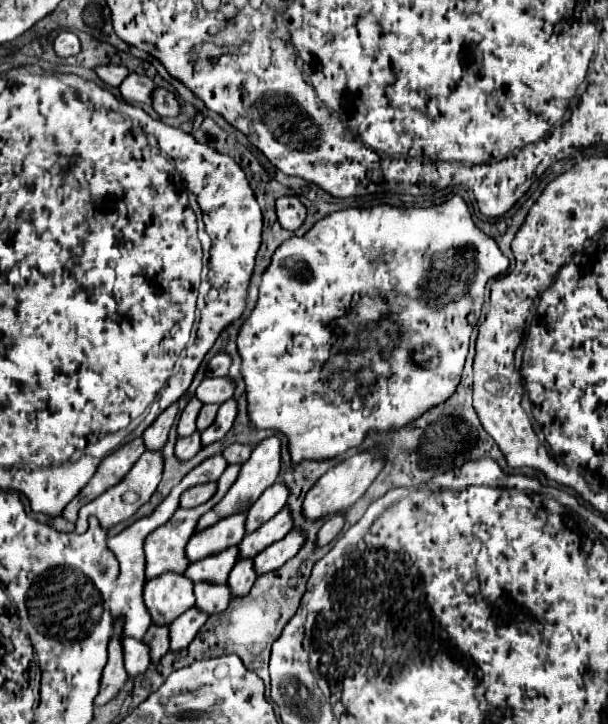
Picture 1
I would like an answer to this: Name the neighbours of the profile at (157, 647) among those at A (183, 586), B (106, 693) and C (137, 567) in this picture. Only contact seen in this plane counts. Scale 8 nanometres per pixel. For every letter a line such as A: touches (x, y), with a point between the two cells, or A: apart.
A: touches (161, 624)
B: apart
C: touches (147, 630)

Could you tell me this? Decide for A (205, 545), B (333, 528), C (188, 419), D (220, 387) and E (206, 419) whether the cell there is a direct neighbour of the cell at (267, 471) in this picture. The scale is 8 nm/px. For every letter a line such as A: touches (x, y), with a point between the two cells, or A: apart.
A: touches (222, 518)
B: apart
C: apart
D: apart
E: apart

